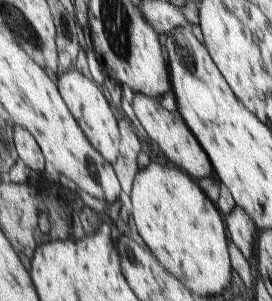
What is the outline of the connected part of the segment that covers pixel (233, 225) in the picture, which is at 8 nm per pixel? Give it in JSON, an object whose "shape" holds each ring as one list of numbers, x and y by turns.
{"shape":[[237,205,231,210,231,214,227,215,227,230,230,230,232,241,247,262,250,262,253,256,253,234,256,229,251,217]]}

